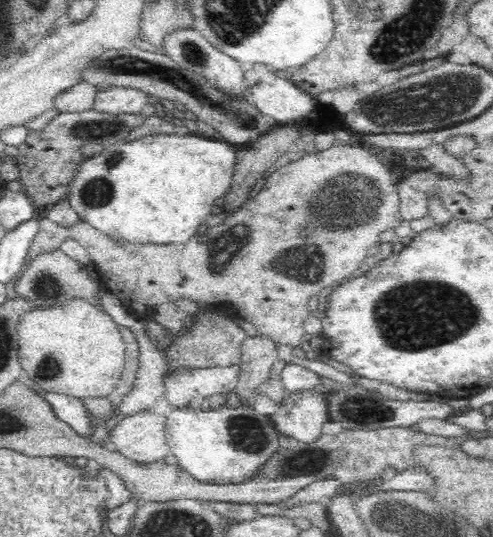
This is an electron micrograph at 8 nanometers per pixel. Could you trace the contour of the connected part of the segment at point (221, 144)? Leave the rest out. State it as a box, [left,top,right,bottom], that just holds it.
[68,134,239,243]

